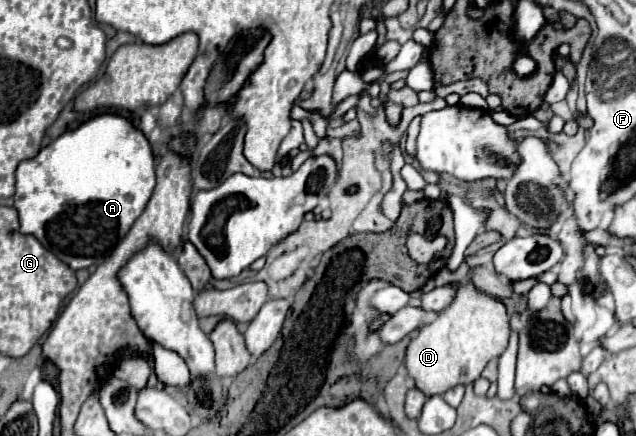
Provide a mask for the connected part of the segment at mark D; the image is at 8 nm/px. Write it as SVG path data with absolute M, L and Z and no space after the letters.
M464 284L458 288L454 302L410 340L406 350L406 368L414 386L430 398L444 394L458 384L472 384L480 378L486 364L506 350L508 340L510 326L504 304L478 292L472 284Z

